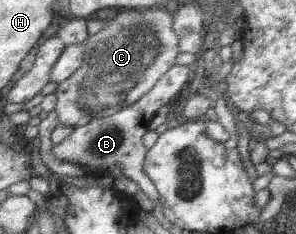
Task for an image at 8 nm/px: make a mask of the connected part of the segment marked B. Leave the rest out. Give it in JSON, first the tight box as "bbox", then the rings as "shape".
{"bbox":[50,65,196,205],"shape":[[[172,65],[140,99],[114,113],[103,113],[101,116],[92,117],[83,126],[74,126],[68,137],[57,145],[52,145],[50,154],[61,163],[88,167],[91,173],[106,172],[110,165],[119,165],[122,168],[122,176],[132,180],[155,205],[159,196],[142,170],[147,151],[146,147],[142,145],[142,136],[156,110],[160,109],[162,105],[166,105],[167,101],[170,101],[170,97],[174,97],[182,88],[192,87],[195,75],[196,68],[193,66]]]}

